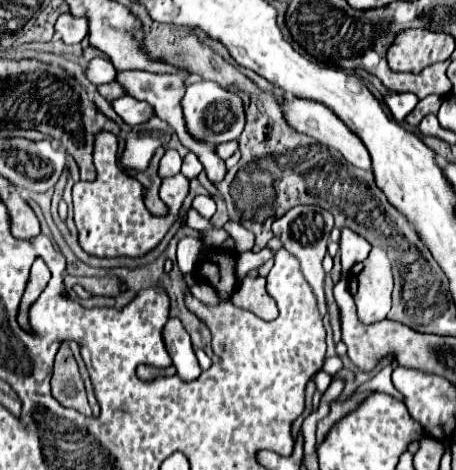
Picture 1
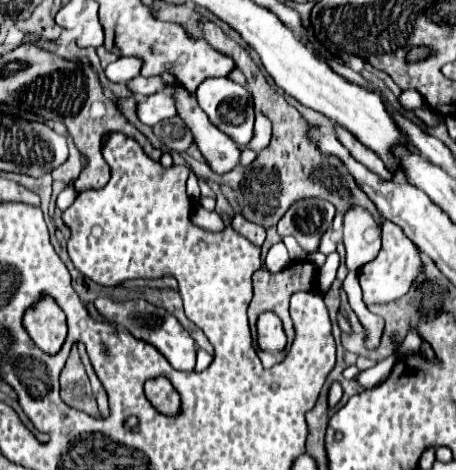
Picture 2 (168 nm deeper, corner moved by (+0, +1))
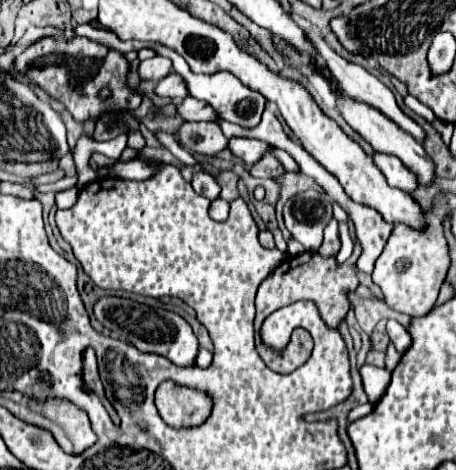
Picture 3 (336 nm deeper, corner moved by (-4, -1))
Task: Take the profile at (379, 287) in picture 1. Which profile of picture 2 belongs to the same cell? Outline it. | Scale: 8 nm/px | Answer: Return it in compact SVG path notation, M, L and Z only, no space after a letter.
M384 222L382 224L382 250L358 274L362 292L364 292L364 302L366 304L392 302L392 300L406 296L410 288L414 286L418 274L422 274L422 270L424 270L424 264L420 260L420 250L416 248L416 244L412 244L396 224Z

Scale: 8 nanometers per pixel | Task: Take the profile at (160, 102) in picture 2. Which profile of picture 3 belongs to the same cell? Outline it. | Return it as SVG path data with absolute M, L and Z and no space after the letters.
M186 96L182 102L178 102L176 110L184 120L216 120L216 112L206 102L192 96Z

